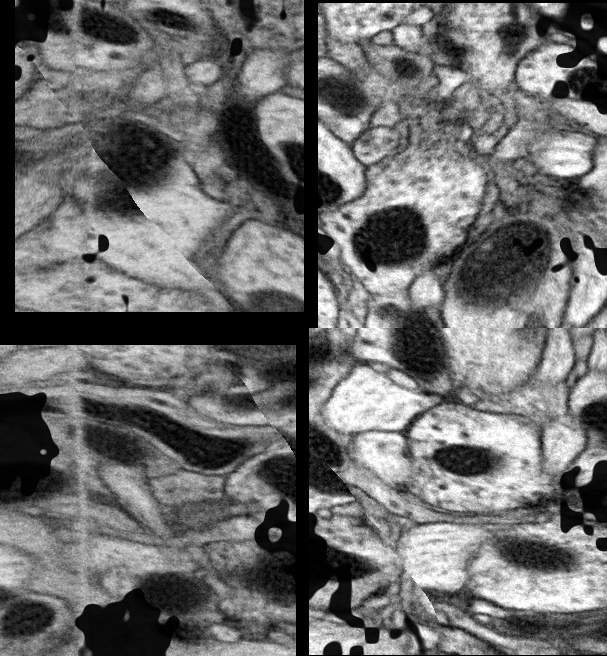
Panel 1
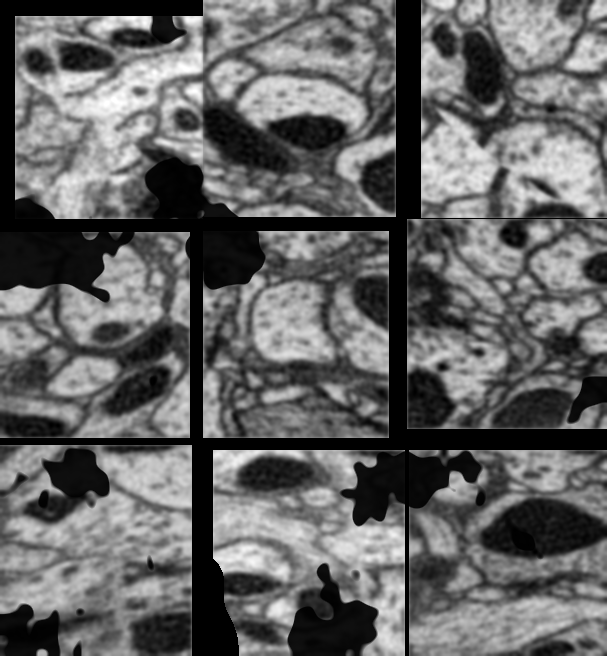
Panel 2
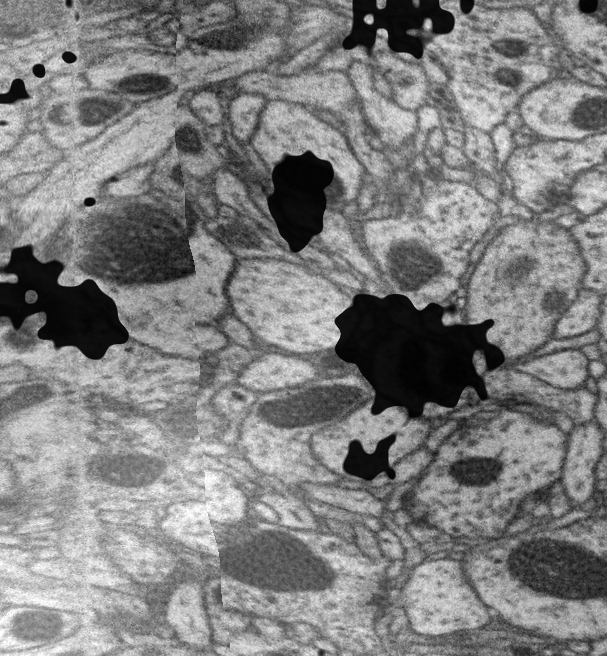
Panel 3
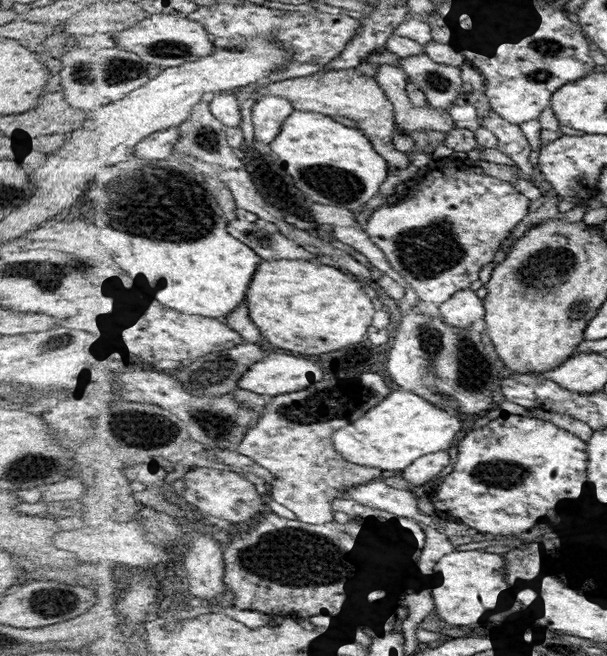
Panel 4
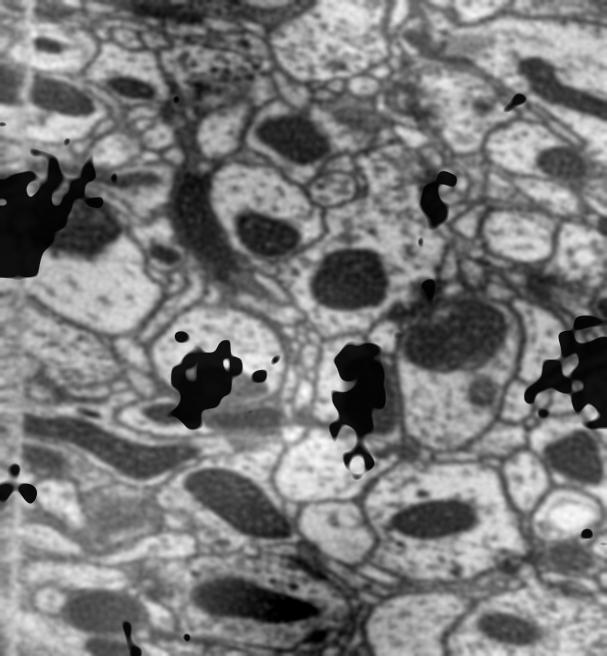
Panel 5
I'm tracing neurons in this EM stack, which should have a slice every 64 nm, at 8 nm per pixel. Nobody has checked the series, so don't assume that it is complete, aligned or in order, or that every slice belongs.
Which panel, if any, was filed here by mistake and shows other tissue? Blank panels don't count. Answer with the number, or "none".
none

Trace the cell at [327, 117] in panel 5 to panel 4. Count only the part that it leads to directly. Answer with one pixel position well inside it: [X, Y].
[346, 93]

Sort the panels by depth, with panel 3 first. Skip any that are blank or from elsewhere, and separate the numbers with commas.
3, 4, 2, 1, 5

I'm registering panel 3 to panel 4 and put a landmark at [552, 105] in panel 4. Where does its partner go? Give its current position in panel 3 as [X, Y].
[520, 108]

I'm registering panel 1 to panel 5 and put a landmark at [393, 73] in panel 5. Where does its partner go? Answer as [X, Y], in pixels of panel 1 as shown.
[434, 15]

